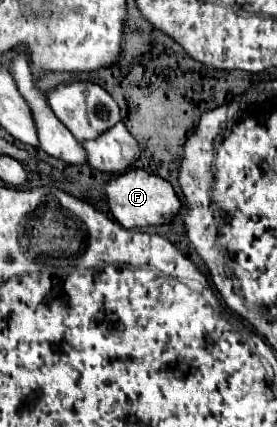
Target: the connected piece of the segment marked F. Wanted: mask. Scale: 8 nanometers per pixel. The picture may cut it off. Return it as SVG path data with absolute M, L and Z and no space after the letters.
M129 170L125 174L113 176L105 184L105 194L111 206L111 214L123 228L145 228L145 226L159 226L171 224L173 218L181 210L181 200L177 198L173 186L145 170Z

